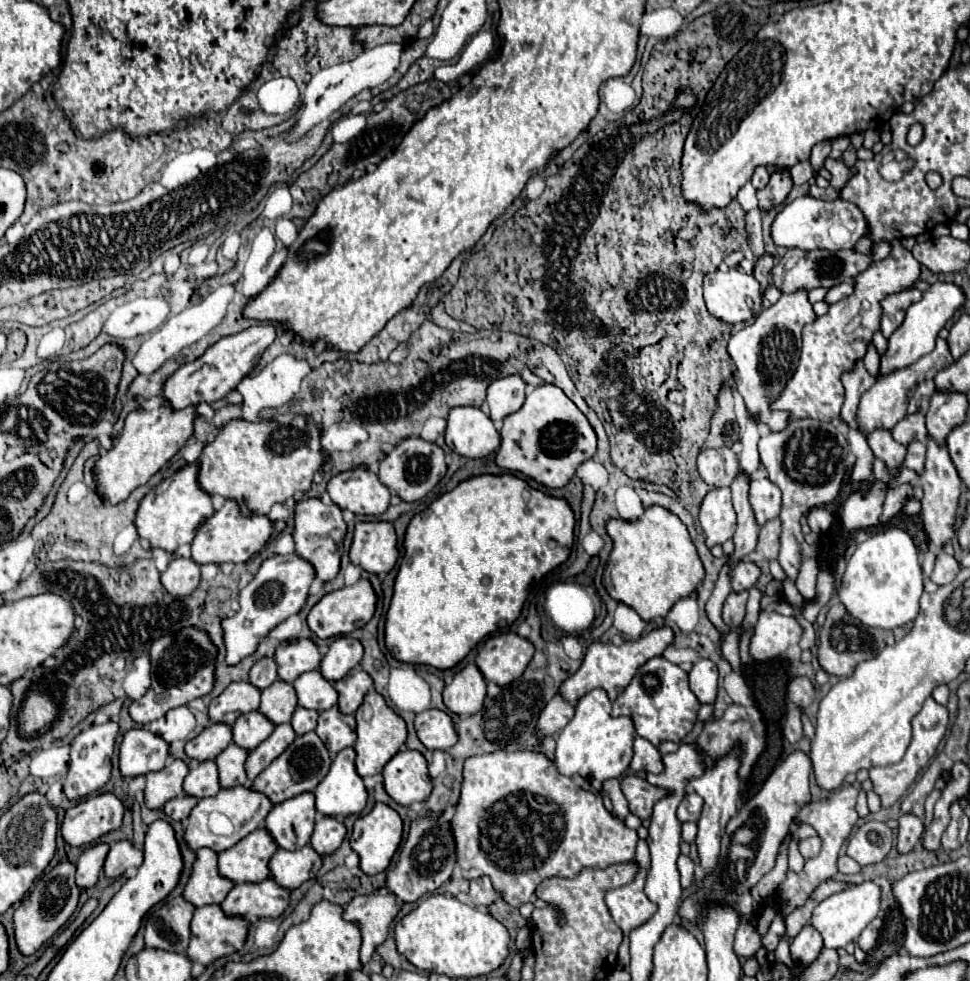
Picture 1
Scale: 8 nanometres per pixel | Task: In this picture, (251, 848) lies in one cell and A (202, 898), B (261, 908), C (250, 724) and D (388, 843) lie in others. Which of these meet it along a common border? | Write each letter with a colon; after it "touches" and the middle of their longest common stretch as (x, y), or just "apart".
A: touches (220, 874)
B: touches (252, 883)
C: apart
D: apart

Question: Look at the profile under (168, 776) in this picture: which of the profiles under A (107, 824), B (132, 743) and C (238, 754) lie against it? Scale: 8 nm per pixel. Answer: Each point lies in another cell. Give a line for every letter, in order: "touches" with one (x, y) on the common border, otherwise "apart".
A: apart
B: touches (160, 769)
C: apart

